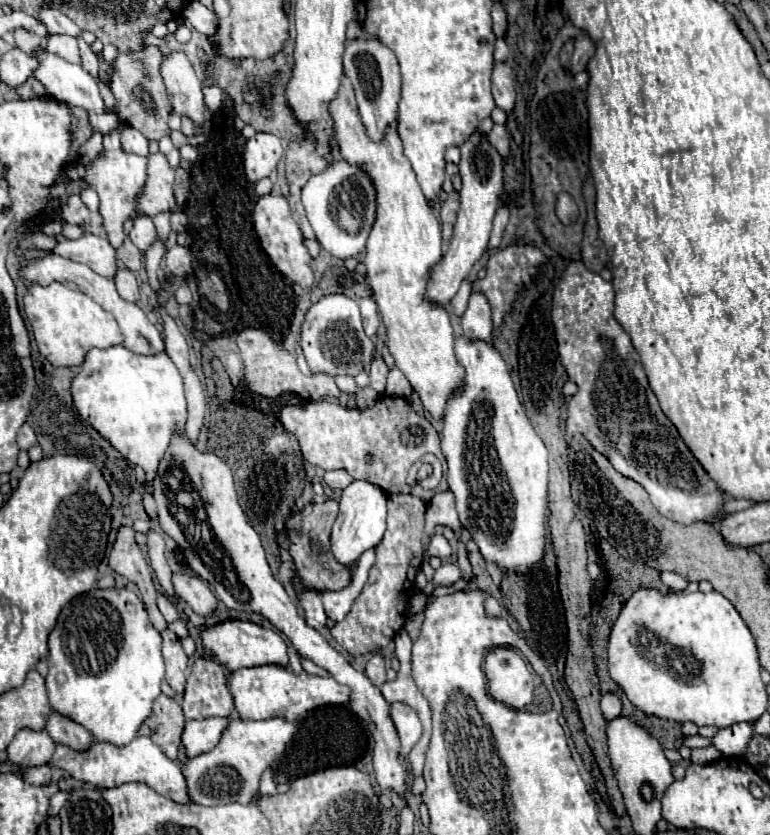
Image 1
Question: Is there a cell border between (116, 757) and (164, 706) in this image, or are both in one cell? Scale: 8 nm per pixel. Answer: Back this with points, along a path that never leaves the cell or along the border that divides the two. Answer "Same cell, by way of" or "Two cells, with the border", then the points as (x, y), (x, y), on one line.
Two cells, with the border (145, 723), (151, 729), (151, 740), (153, 740), (153, 742), (157, 744), (159, 748), (161, 748), (163, 754), (165, 754), (167, 758), (176, 761)

